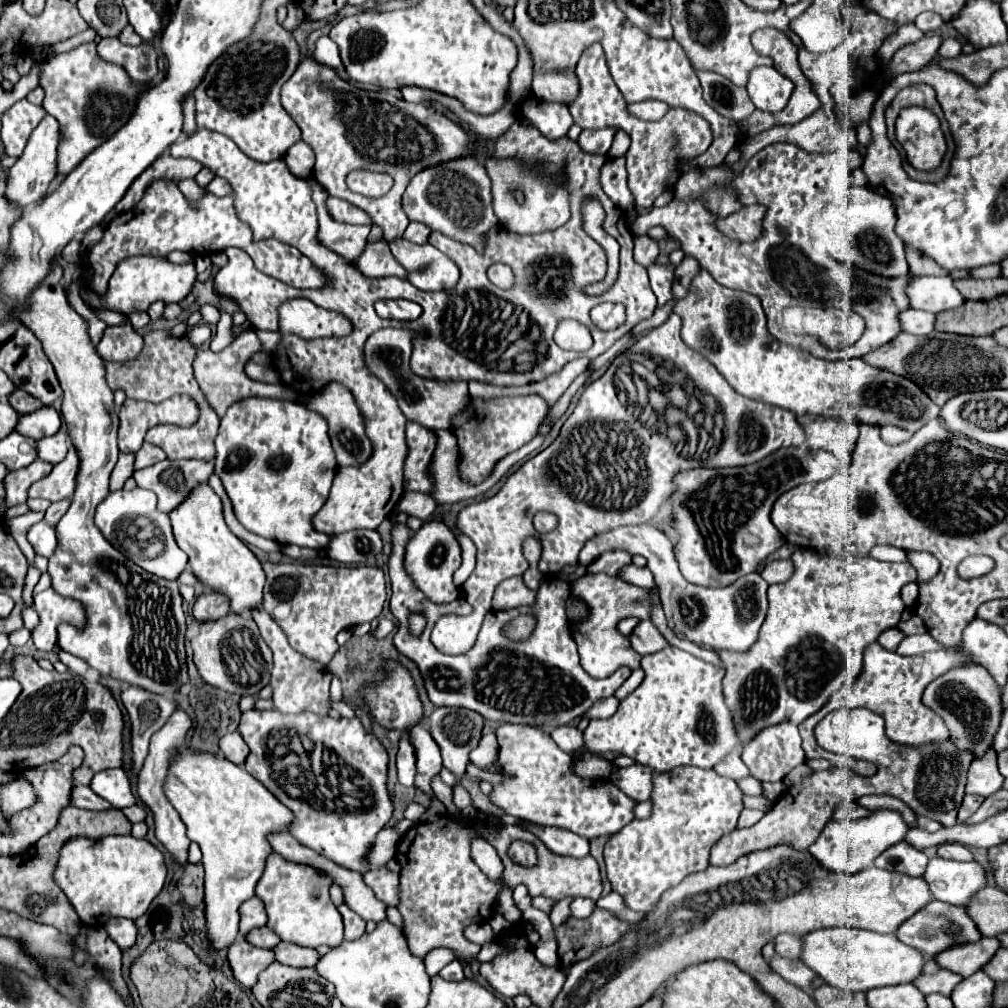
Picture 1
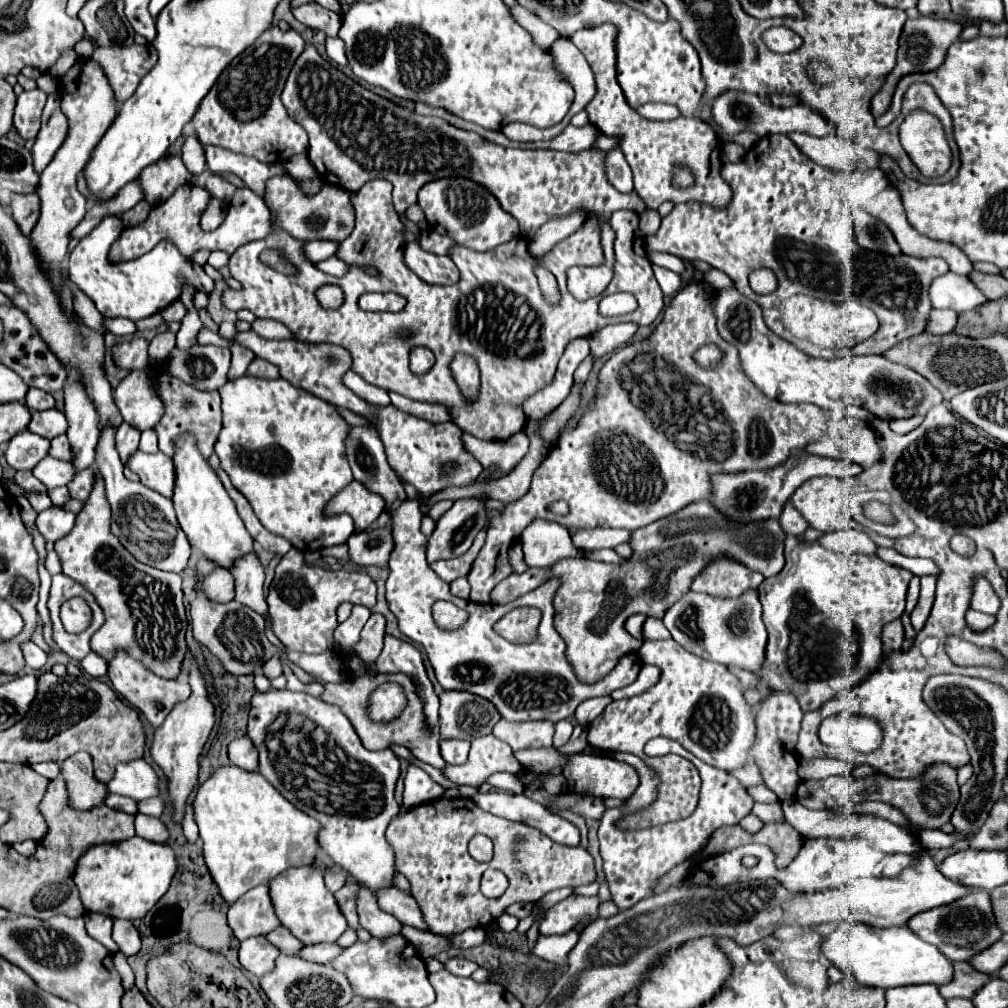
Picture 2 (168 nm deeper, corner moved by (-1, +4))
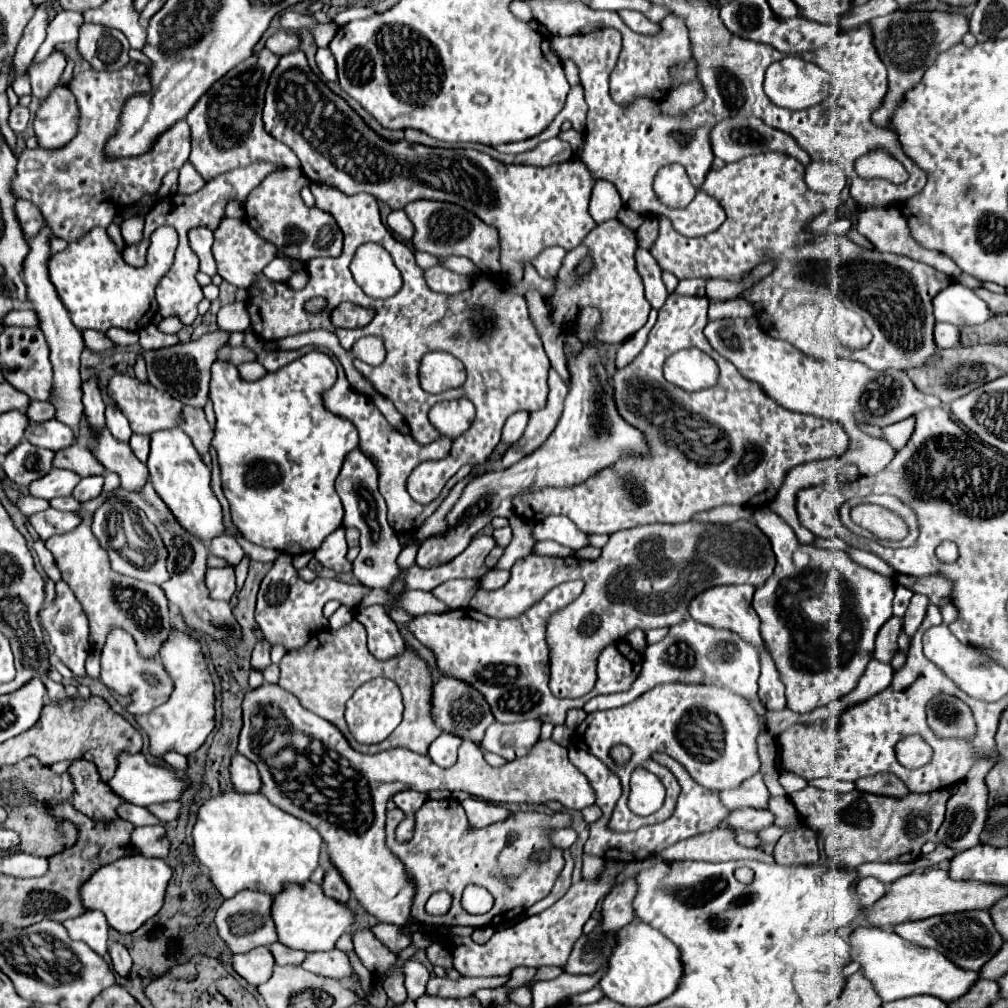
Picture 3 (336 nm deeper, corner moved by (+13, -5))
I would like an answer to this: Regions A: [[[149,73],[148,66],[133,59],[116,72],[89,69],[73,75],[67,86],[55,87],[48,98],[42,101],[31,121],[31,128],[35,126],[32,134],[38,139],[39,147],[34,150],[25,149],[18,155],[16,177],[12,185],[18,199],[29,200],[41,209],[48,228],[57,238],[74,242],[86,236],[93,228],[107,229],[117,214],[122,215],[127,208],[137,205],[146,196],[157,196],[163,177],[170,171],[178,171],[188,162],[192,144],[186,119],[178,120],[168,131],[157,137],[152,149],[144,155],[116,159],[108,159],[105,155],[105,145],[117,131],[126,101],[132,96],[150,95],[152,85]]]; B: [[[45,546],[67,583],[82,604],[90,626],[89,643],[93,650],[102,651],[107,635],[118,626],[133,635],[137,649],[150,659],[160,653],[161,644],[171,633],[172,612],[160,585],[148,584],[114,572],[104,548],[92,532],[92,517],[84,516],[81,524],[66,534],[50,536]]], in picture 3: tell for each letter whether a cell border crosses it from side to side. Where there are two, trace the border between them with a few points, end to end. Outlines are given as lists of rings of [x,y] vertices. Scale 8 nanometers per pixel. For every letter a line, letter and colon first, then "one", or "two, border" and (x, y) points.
A: two, border (67, 85), (74, 95), (79, 109), (77, 132), (68, 142), (60, 147), (39, 146)
B: one

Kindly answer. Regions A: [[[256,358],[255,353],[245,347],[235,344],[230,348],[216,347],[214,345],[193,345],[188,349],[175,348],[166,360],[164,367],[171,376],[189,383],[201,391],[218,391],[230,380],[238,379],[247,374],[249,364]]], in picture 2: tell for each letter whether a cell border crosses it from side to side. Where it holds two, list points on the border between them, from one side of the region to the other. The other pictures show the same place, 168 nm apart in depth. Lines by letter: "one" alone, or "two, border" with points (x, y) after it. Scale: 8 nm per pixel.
A: two, border (230, 348), (231, 363), (228, 370), (228, 377), (230, 379)

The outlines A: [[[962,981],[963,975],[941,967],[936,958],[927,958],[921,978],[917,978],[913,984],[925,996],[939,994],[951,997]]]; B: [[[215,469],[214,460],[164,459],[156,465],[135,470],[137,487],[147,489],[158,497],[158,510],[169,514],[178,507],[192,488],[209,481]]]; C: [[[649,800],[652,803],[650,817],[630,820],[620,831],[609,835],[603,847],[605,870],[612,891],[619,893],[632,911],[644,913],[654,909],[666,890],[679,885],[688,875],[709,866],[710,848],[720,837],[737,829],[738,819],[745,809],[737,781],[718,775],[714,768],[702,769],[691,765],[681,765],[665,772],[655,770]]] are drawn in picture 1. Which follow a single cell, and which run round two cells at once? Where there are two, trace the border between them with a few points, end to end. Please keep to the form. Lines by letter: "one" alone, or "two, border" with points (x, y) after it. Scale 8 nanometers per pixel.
A: one
B: one
C: one

